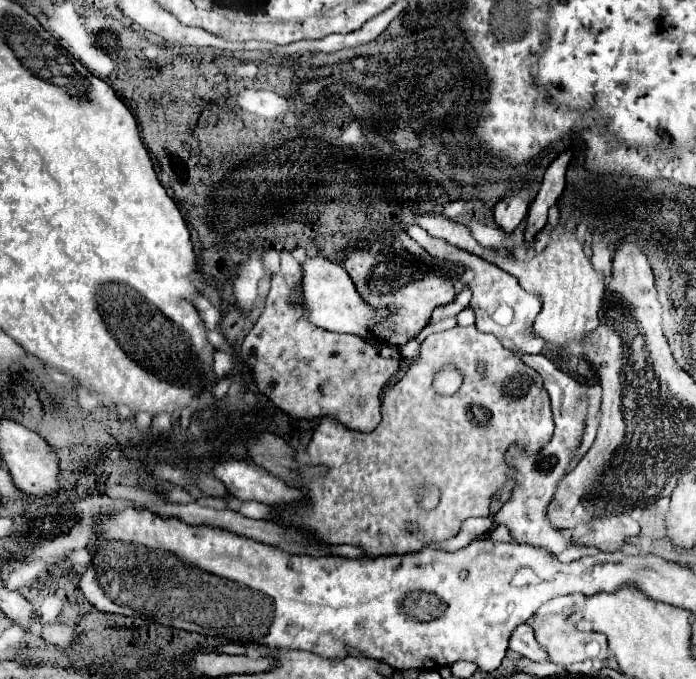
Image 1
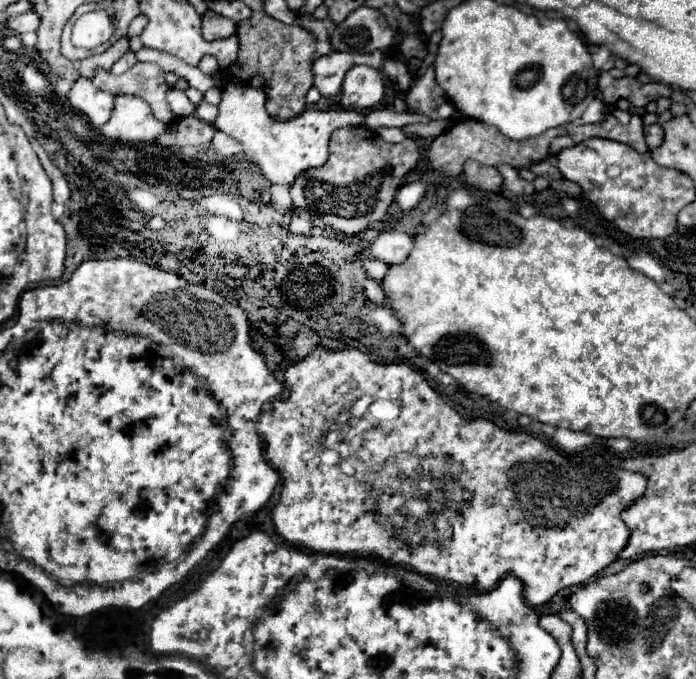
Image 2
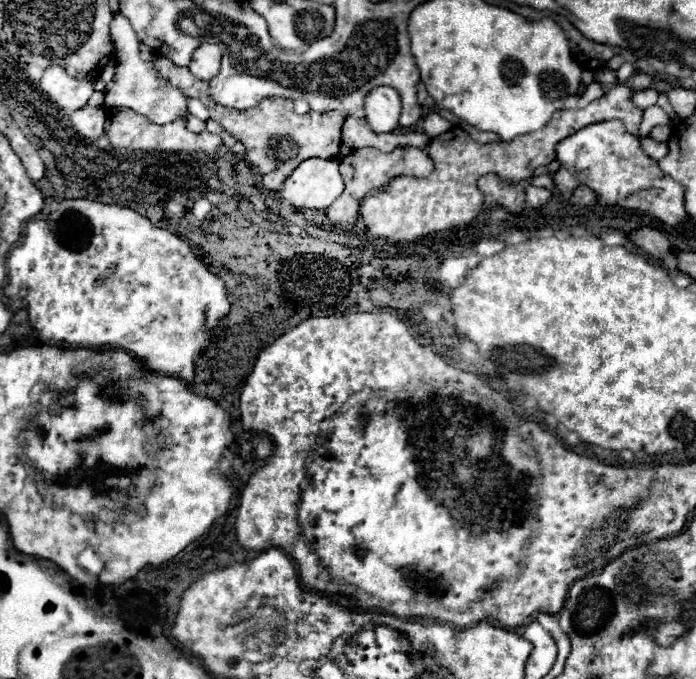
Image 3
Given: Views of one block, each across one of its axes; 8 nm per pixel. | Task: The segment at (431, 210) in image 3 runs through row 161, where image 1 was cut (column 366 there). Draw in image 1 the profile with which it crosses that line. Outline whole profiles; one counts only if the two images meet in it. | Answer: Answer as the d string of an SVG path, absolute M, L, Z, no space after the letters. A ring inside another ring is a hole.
M455 326L430 334L428 342L422 342L420 358L412 362L408 372L384 392L382 422L376 430L356 432L342 426L334 418L324 418L320 422L306 452L310 456L310 466L326 466L326 476L304 476L302 488L310 498L308 504L290 504L278 508L278 518L274 520L306 530L318 540L318 544L352 544L372 556L408 554L416 552L424 544L444 542L458 534L466 518L490 514L490 498L476 492L476 484L486 482L488 488L496 488L492 478L488 478L490 470L494 474L498 472L498 488L502 488L506 480L514 476L514 472L504 462L504 450L508 444L524 446L522 442L526 442L526 448L534 452L552 438L555 426L550 404L550 396L542 386L540 374L520 362L492 334L482 334L476 326ZM478 362L486 364L486 376L480 376L476 370ZM446 364L452 364L464 374L460 390L452 396L442 396L432 386L434 374ZM428 482L436 484L440 490L440 506L434 510L416 506L416 490ZM410 522L416 522L420 530L410 532Z

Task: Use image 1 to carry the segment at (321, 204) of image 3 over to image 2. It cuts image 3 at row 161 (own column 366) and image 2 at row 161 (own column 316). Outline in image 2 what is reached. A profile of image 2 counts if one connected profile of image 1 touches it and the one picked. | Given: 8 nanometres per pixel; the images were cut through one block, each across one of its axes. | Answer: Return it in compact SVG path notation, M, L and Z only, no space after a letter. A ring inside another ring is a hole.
M228 84L218 104L218 116L212 126L234 140L238 140L244 152L258 164L264 178L272 184L290 188L294 180L308 168L318 168L328 160L330 134L342 126L356 126L364 122L364 114L358 112L312 112L296 116L294 120L272 120L264 108L264 90L254 90L246 84Z

